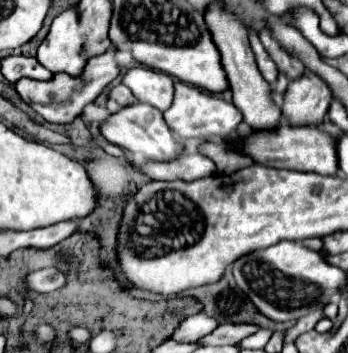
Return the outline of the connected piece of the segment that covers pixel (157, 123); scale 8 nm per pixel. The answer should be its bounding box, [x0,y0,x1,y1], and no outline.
[100,102,184,162]

